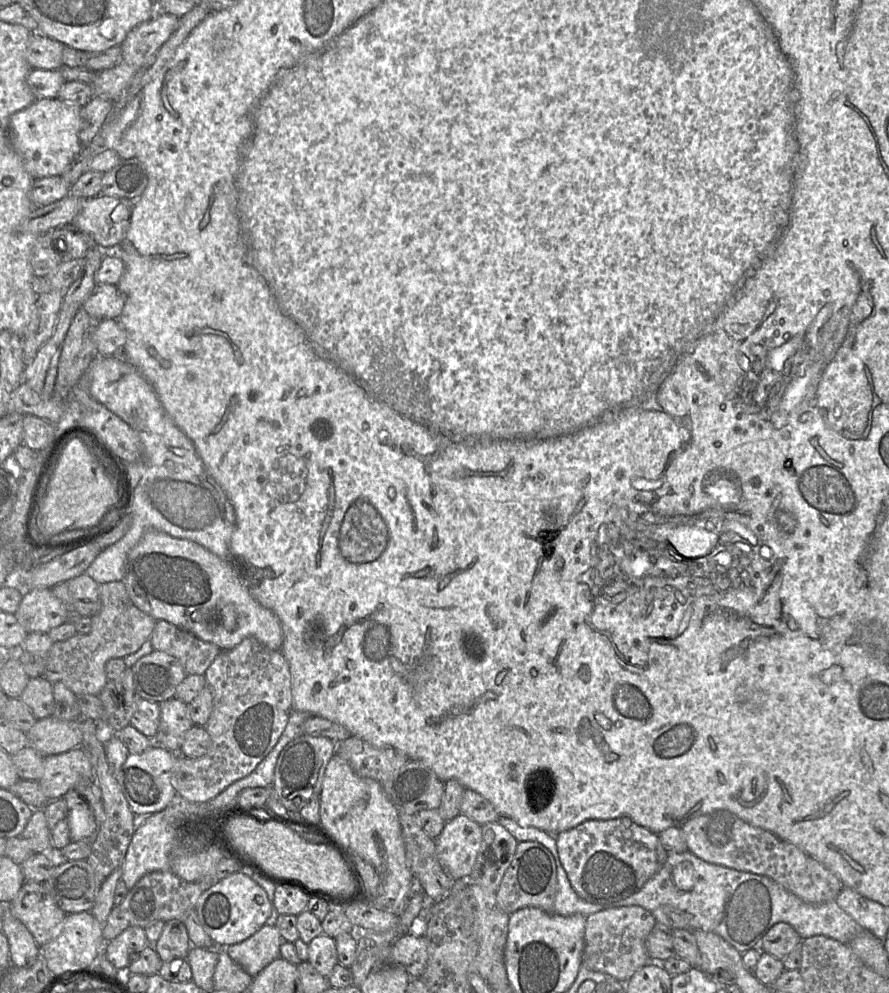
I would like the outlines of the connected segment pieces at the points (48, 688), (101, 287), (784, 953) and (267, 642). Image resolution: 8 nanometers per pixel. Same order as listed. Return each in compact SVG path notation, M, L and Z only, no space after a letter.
M45 677L30 678L19 698L37 720L53 715L54 696L52 684Z
M97 284L83 304L90 316L98 320L118 319L125 305L125 297L114 284Z
M786 922L772 926L760 941L759 950L770 954L776 959L785 959L794 949L798 948L802 938L797 931Z
M149 529L128 553L122 579L132 603L156 621L165 620L197 638L217 645L221 651L230 650L245 638L253 637L271 650L280 650L283 631L278 617L260 605L252 596L238 567L231 559L223 559L200 544L175 538Z

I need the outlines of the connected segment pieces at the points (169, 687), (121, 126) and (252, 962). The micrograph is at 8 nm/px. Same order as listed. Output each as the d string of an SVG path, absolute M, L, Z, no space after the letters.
M157 650L140 658L131 669L140 698L158 704L175 698L177 687L187 676L176 658Z
M141 93L135 96L127 106L122 110L120 115L114 113L114 107L107 116L101 131L104 137L104 148L115 150L121 159L135 157L134 145L123 138L124 132L137 119L142 101Z
M264 925L248 939L226 948L230 958L250 976L257 976L266 966L280 957L283 939L273 925Z

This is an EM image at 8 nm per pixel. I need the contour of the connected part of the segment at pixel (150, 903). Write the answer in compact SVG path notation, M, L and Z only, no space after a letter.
M156 871L144 875L135 886L128 891L123 901L112 908L103 924L104 941L110 941L131 926L147 927L154 921L179 920L183 923L187 911L195 908L198 898L203 893L198 883L186 882L171 871Z

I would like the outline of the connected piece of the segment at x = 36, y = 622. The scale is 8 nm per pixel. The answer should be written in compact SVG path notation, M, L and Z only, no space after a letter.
M49 588L26 589L14 616L28 633L48 633L66 623L67 607Z

